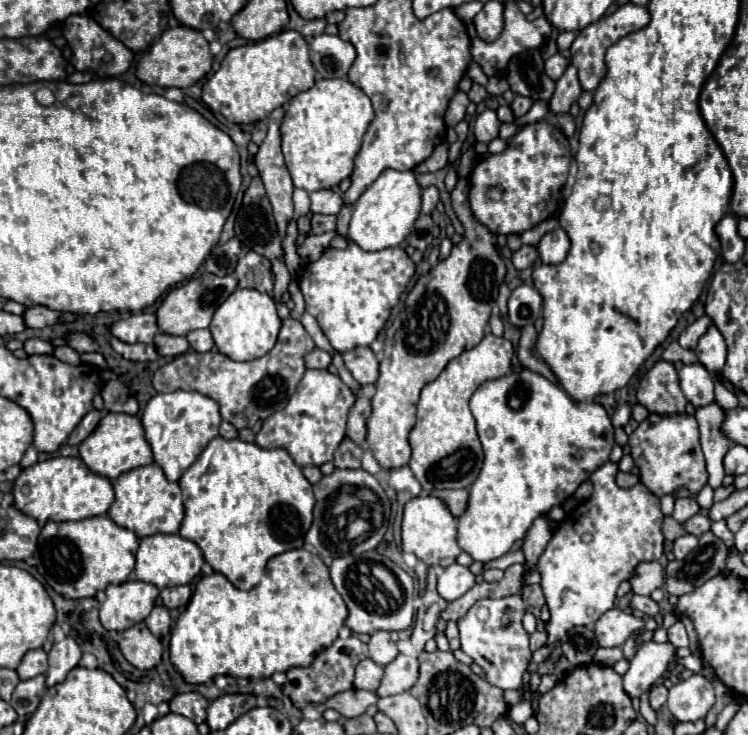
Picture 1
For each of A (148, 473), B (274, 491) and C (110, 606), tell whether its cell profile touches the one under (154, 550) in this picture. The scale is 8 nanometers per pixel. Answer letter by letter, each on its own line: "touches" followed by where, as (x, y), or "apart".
A: touches (160, 532)
B: touches (195, 544)
C: touches (146, 582)

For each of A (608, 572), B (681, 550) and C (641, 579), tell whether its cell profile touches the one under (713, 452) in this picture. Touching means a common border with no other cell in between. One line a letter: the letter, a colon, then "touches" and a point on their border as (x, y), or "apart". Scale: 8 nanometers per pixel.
A: apart
B: apart
C: apart

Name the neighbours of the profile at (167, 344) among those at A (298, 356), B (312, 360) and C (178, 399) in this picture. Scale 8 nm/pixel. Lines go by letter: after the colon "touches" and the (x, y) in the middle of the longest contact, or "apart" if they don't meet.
A: touches (181, 353)
B: apart
C: apart

